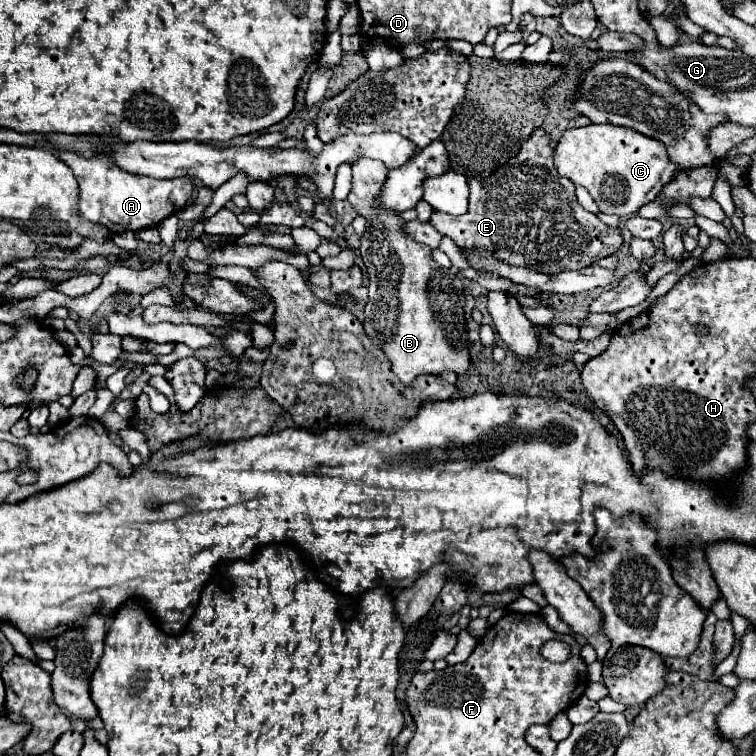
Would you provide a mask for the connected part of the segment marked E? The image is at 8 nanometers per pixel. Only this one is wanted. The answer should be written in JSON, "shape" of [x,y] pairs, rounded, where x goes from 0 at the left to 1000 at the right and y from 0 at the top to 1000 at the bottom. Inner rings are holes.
{"shape":[[[710,169],[697,185],[689,188],[687,204],[673,209],[668,217],[660,217],[660,222],[655,222],[649,233],[634,233],[634,228],[631,233],[618,233],[623,249],[618,283],[597,286],[589,280],[573,280],[570,299],[578,302],[578,307],[599,315],[602,323],[612,331],[647,333],[655,336],[655,341],[660,341],[668,349],[705,354],[718,362],[769,357],[792,341],[808,339],[824,320],[819,307],[811,307],[787,283],[776,280],[763,267],[761,243],[753,235],[739,233],[737,222],[731,220],[731,201],[734,193],[729,188],[729,180],[718,169]]]}

